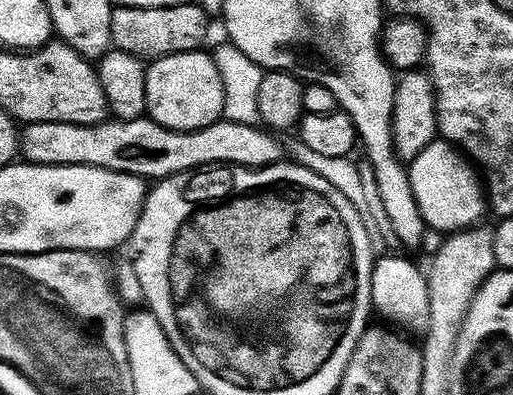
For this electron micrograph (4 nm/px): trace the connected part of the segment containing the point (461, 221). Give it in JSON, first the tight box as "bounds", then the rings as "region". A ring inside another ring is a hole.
{"bounds":[407,140,486,232],"region":[[[437,140],[426,144],[407,167],[416,207],[433,230],[455,232],[477,225],[486,214],[486,190],[477,167],[451,142]]]}

